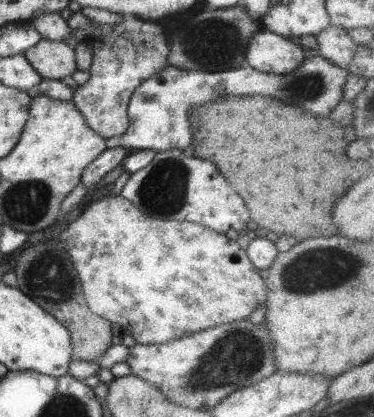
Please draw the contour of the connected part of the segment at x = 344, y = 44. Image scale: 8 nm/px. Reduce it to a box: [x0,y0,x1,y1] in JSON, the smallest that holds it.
[316,26,358,67]

